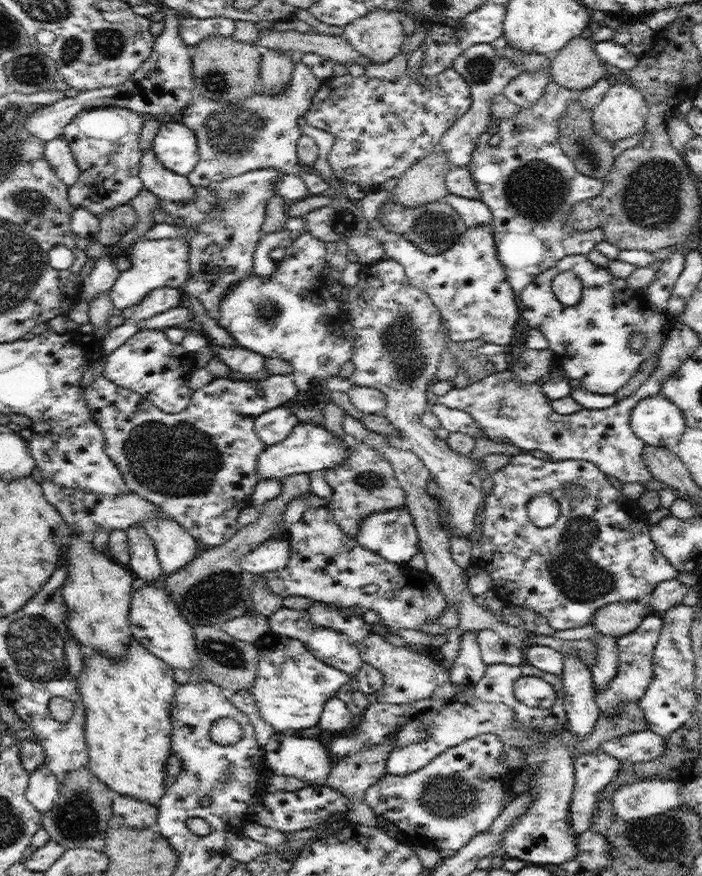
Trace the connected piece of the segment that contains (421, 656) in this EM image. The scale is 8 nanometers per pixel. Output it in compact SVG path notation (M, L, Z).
M371 632L369 636L366 636L357 646L363 662L377 668L381 672L383 685L375 692L378 702L410 704L423 698L430 698L436 687L441 686L444 682L450 681L449 668L442 665L442 662L438 660L437 657L434 659L430 657L433 655L433 650L427 649L425 653L414 653L411 648L406 648L406 646L400 648L400 646L394 646L390 643L392 643L391 636L384 638L384 636L380 636L378 633Z

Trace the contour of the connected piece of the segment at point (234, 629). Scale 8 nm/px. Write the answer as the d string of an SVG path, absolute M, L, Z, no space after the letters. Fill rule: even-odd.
M254 612L221 622L220 627L230 637L253 644L269 629L269 624L266 615Z

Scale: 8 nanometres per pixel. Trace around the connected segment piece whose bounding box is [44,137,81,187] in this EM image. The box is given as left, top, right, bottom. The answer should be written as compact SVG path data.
M56 137L45 142L44 158L56 171L57 177L63 180L68 187L79 179L81 172L66 139Z

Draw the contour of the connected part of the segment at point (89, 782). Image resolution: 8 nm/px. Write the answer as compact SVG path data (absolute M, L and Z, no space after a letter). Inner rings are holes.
M89 765L67 772L60 785L56 802L43 814L41 828L48 831L52 841L65 849L88 848L104 852L106 831L112 823L114 794L91 772Z

